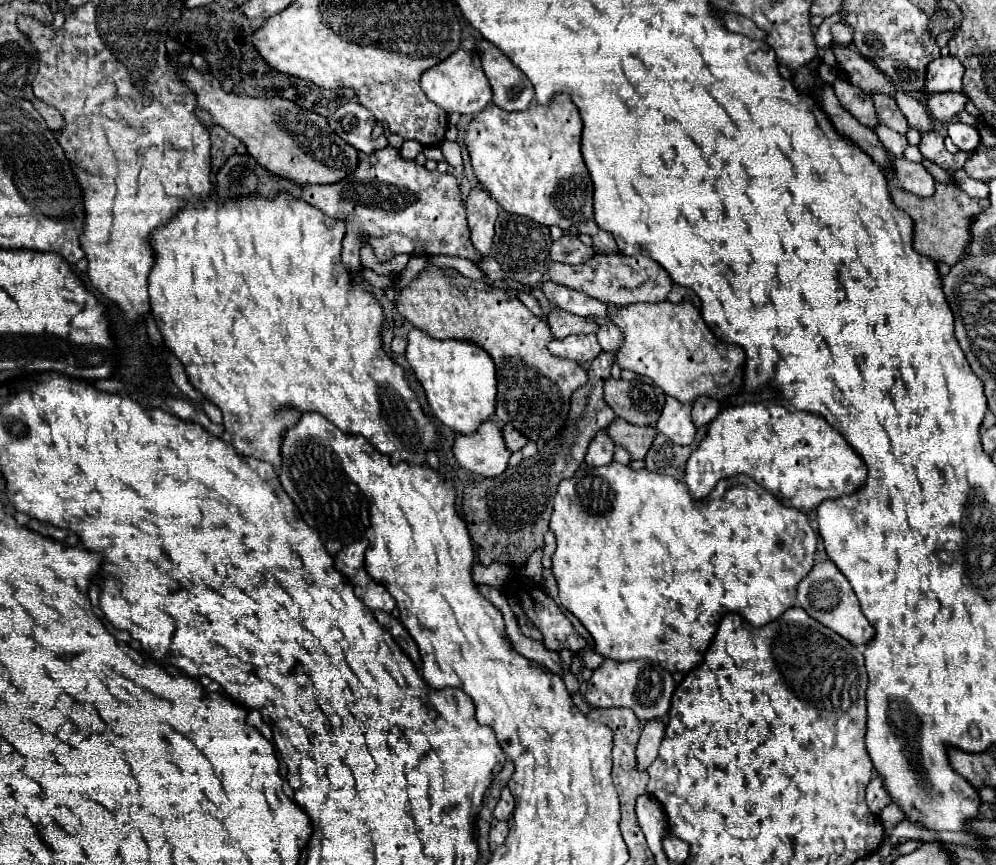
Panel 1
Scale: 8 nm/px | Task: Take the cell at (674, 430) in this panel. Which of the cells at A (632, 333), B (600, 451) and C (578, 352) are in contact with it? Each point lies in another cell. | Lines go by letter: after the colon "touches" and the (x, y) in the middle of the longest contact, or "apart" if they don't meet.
A: touches (679, 400)
B: apart
C: apart

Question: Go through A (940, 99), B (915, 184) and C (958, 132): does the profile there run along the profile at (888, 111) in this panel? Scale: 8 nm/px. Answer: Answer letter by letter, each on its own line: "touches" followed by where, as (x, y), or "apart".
A: apart
B: apart
C: apart

